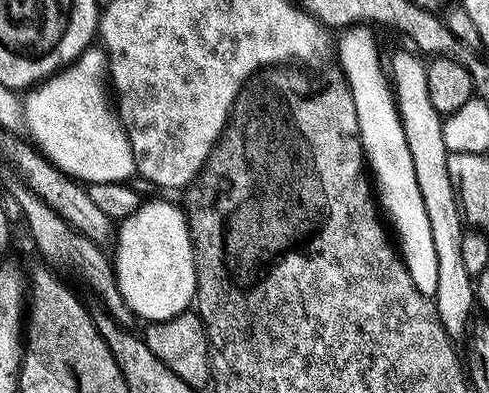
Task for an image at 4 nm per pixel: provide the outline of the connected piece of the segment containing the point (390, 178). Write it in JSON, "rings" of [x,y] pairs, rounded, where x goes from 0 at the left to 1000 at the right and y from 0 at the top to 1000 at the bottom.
{"rings":[[[730,64],[710,71],[697,87],[703,92],[695,109],[691,99],[695,170],[703,178],[708,219],[724,247],[736,356],[773,489],[775,524],[798,578],[802,565],[800,585],[806,598],[810,585],[814,636],[838,695],[838,715],[847,715],[855,746],[883,756],[896,735],[896,651],[888,646],[888,603],[879,603],[879,562],[871,555],[871,522],[863,522],[855,450],[847,450],[847,399],[838,399],[830,338],[822,328],[822,308],[810,275],[810,247],[802,239],[798,201],[781,168],[781,150],[771,142],[769,99],[761,92],[761,79],[759,66]]]}

